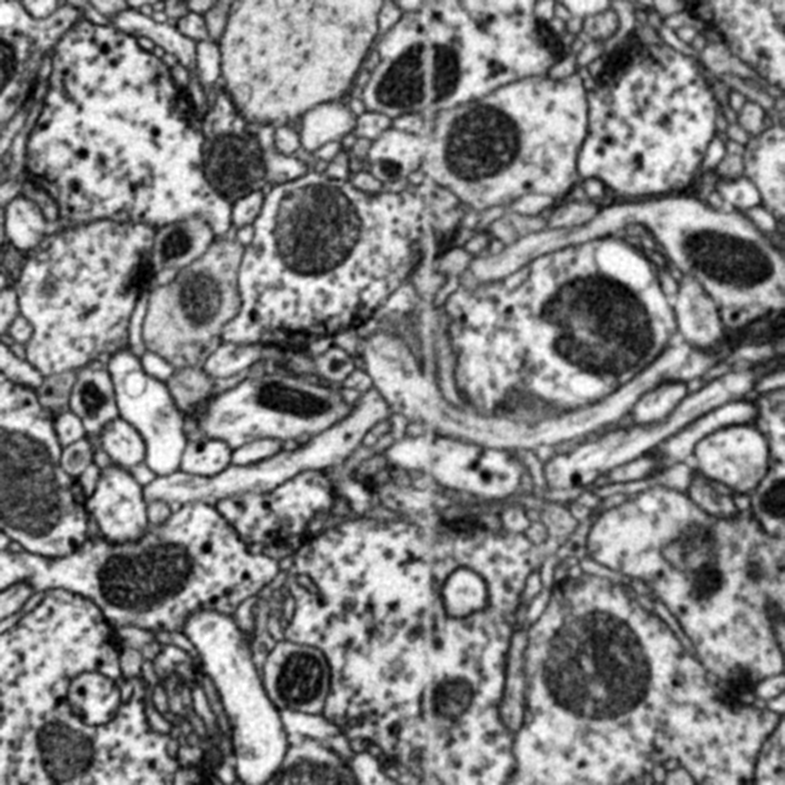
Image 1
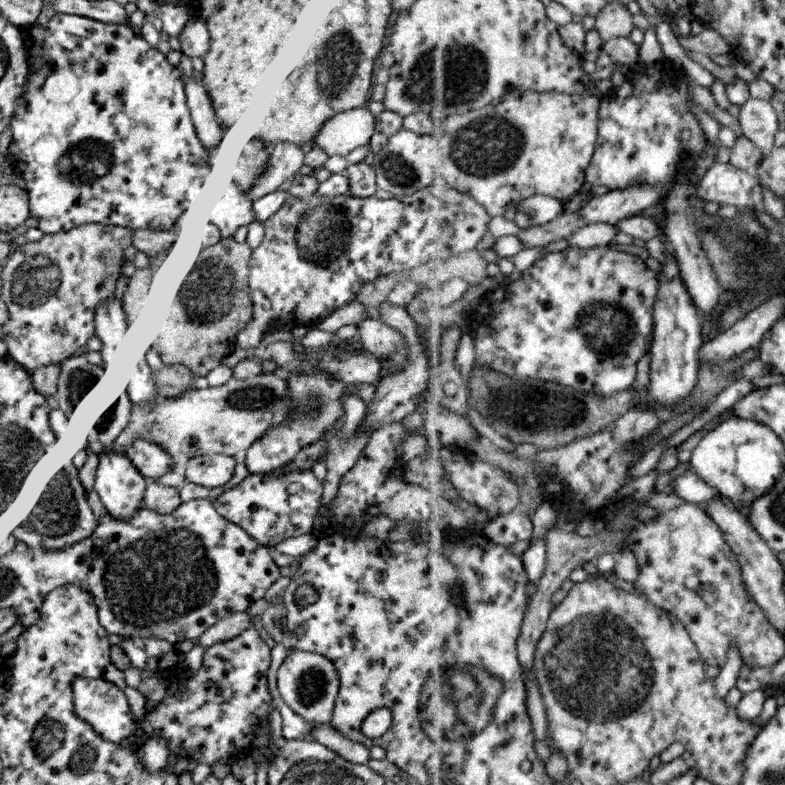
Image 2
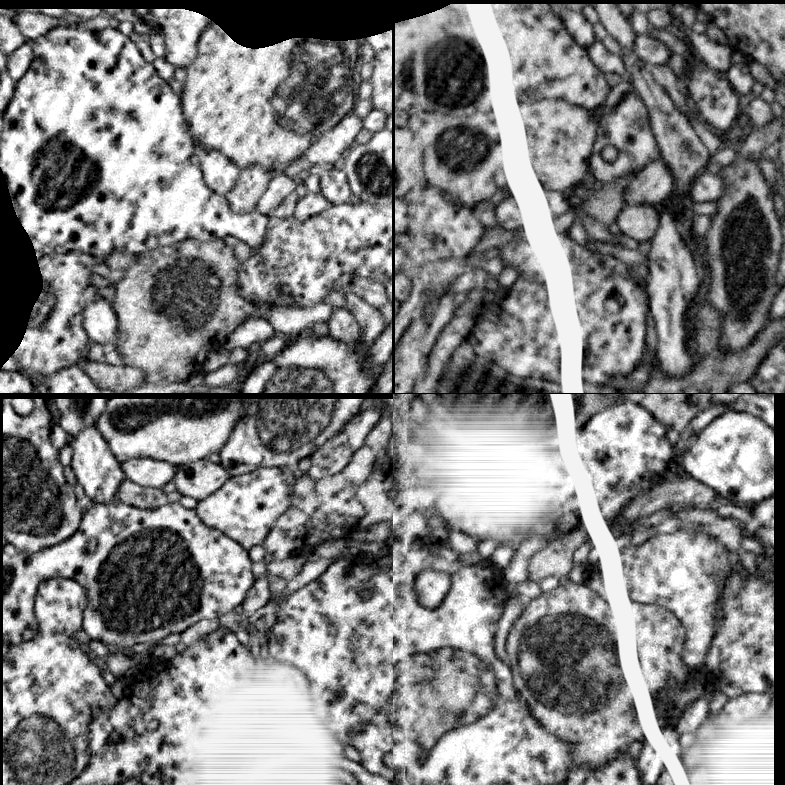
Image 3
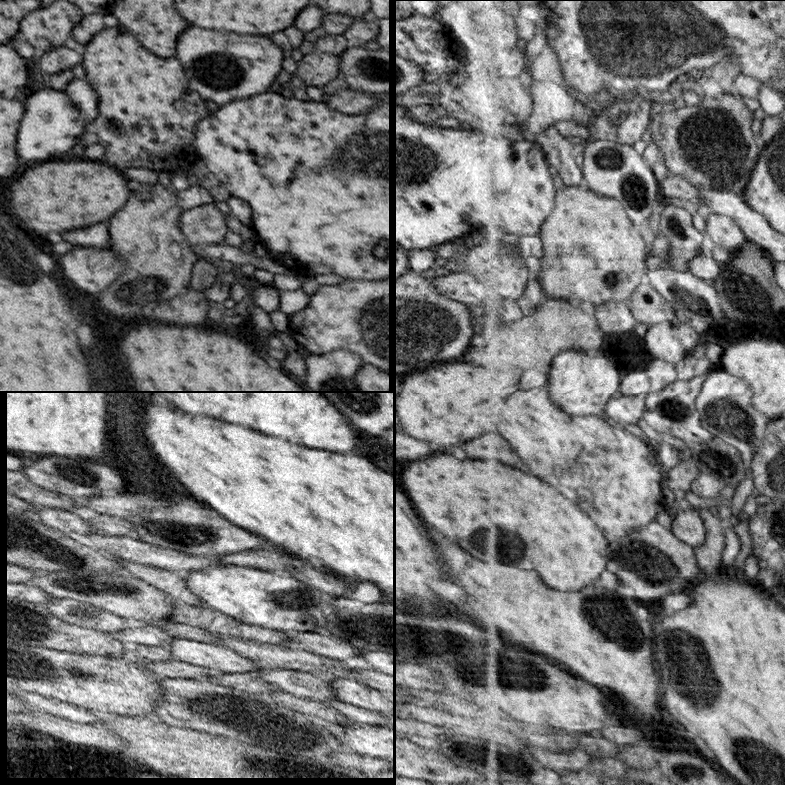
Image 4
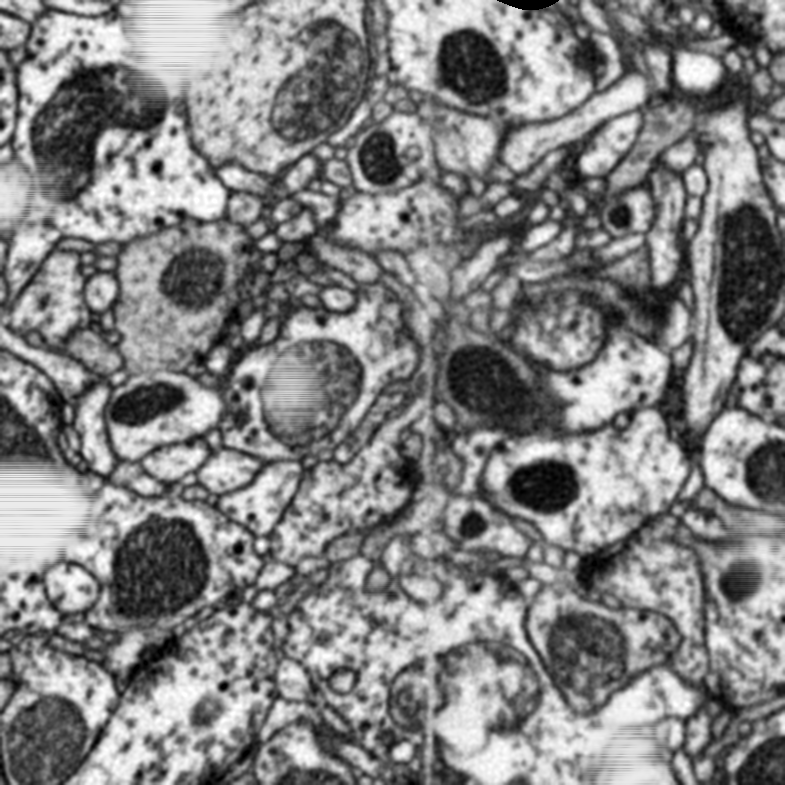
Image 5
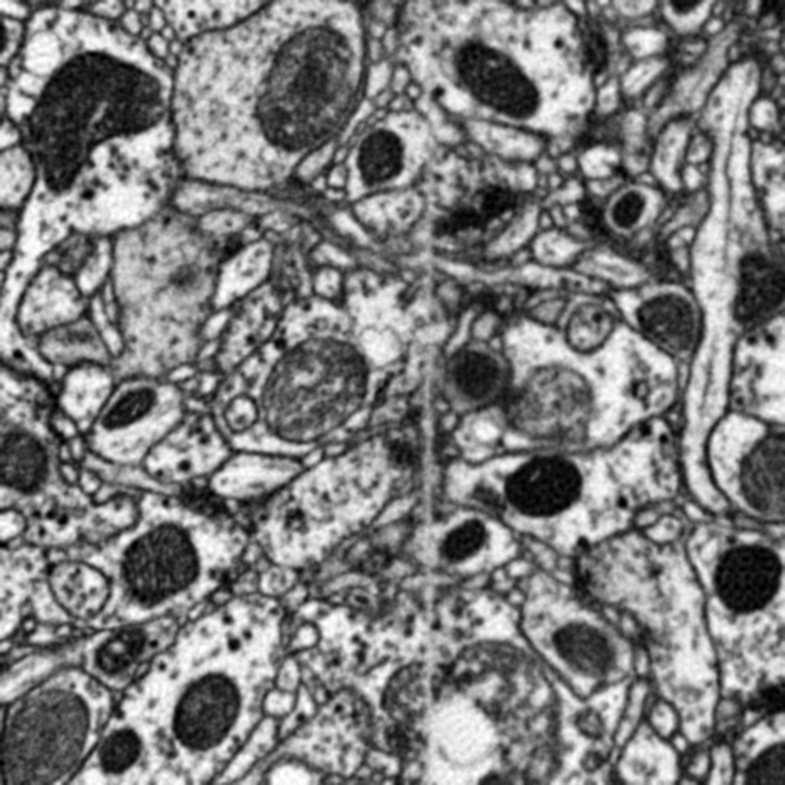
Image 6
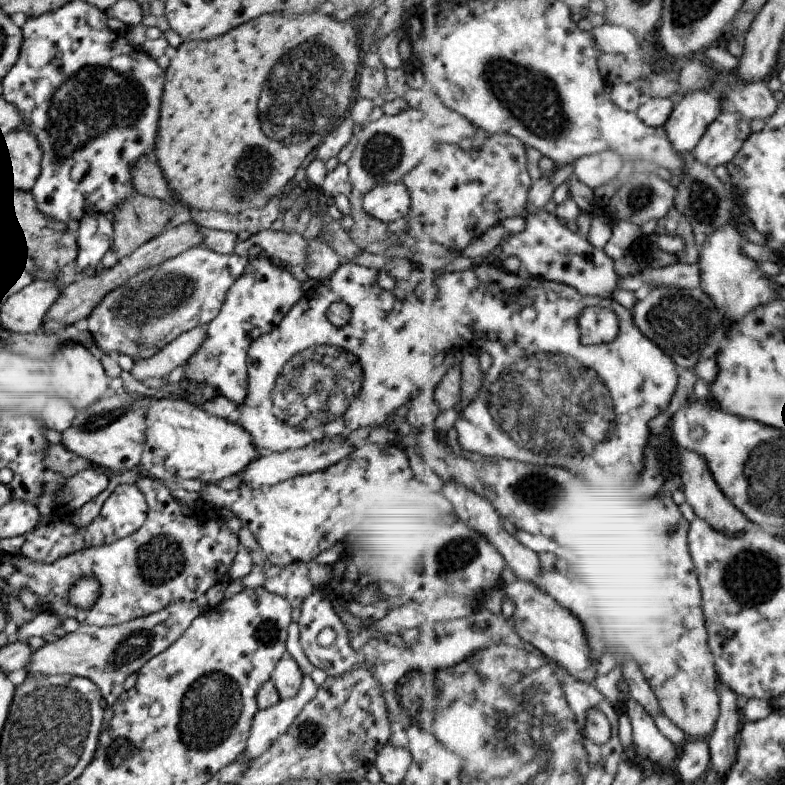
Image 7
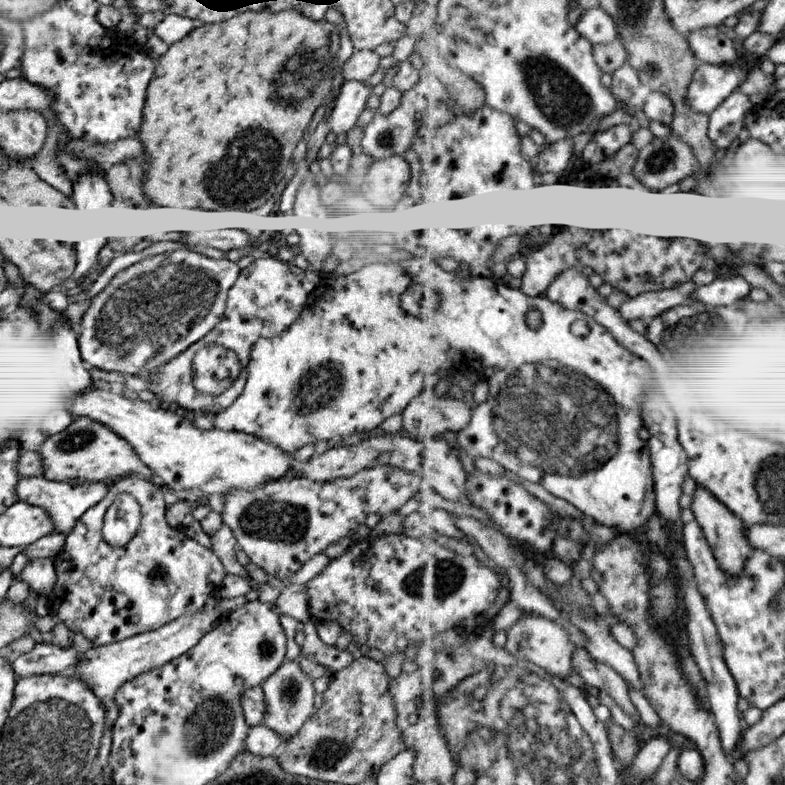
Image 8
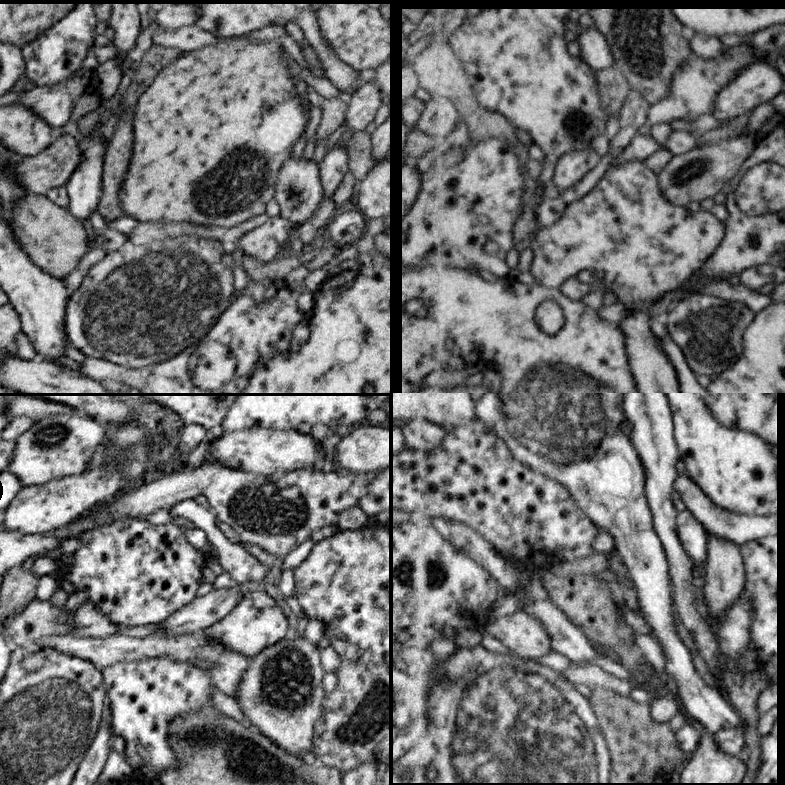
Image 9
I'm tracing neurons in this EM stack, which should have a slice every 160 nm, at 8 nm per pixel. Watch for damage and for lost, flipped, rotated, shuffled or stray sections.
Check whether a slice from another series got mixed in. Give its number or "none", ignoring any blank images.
4

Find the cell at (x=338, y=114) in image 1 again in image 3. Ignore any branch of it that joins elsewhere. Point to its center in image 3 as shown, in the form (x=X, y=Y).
(x=335, y=144)

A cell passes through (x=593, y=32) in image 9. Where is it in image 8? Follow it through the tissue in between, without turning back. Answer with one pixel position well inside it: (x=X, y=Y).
(x=599, y=28)

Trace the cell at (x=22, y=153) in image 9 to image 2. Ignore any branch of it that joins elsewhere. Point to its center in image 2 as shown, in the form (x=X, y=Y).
(x=7, y=208)

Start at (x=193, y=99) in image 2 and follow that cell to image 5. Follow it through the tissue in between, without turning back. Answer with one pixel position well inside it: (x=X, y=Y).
(x=233, y=177)

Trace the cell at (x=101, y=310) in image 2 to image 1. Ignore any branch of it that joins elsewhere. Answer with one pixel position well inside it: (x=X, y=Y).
(x=143, y=402)

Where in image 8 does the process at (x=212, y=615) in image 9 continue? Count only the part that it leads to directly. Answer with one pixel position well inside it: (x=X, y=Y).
(x=104, y=669)

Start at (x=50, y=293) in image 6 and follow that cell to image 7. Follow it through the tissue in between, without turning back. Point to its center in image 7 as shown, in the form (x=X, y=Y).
(x=22, y=313)

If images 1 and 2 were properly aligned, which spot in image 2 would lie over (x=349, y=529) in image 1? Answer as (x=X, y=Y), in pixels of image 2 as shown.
(x=357, y=534)

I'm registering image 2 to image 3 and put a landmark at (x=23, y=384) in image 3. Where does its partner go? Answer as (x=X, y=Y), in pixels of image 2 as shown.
(x=25, y=365)

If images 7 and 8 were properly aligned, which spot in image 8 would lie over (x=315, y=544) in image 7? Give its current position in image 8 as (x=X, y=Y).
(x=315, y=559)

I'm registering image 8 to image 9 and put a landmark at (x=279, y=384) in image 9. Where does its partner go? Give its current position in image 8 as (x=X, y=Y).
(x=282, y=386)

